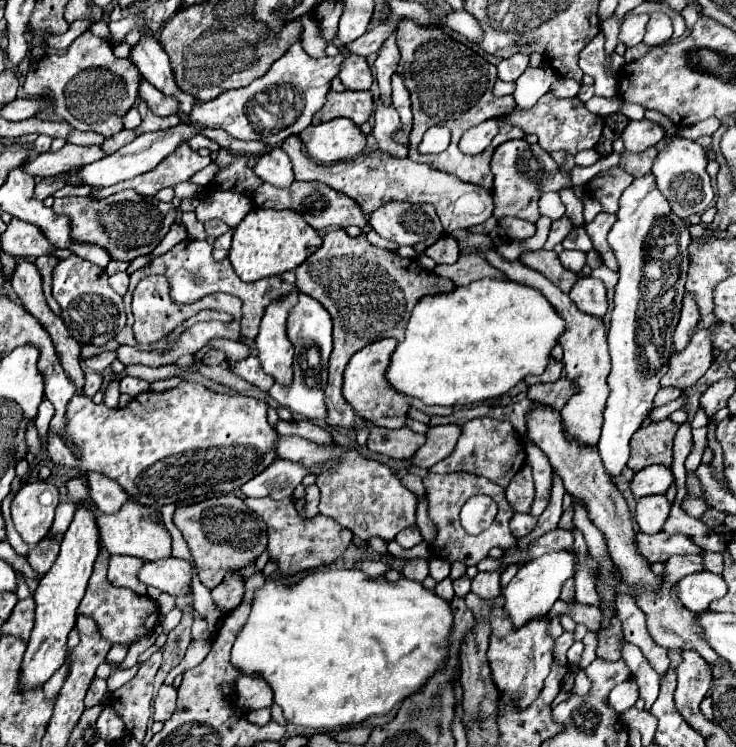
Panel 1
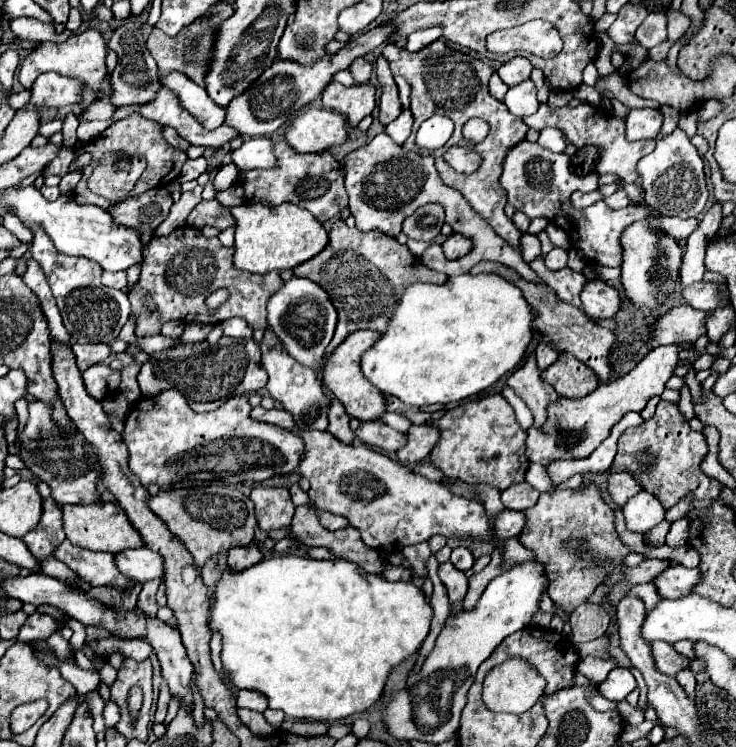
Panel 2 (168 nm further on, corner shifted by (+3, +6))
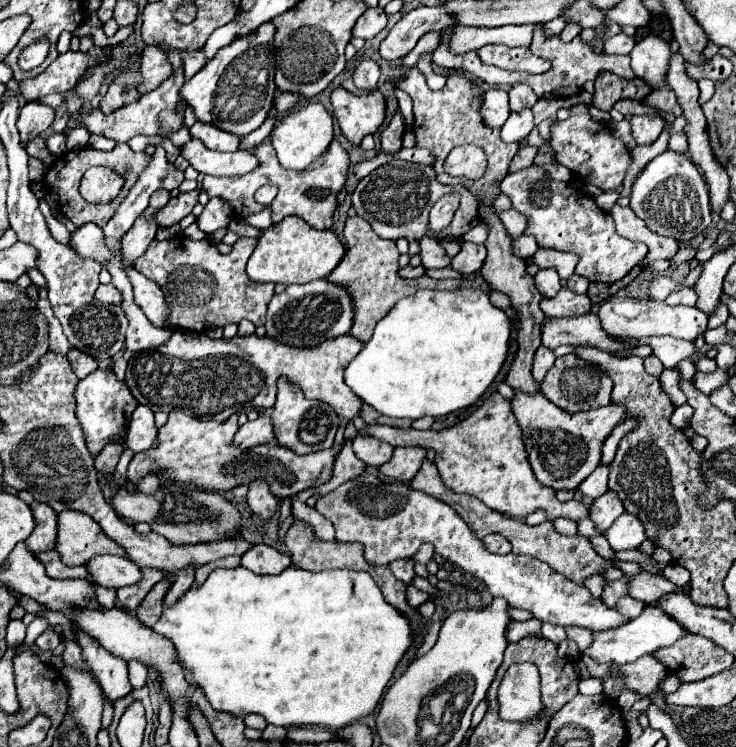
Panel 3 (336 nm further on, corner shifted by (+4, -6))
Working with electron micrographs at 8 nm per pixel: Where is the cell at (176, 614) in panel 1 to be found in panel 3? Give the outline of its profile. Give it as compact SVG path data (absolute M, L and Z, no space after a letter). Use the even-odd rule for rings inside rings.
M243 566L231 570L213 570L205 584L199 588L190 588L173 608L165 610L159 622L153 626L155 632L163 636L173 636L173 644L177 648L179 662L183 662L187 670L187 680L191 686L201 686L209 704L219 712L229 712L233 716L247 716L247 714L261 714L269 724L293 728L293 726L325 726L331 730L341 730L351 722L357 722L369 716L377 706L385 692L385 686L393 678L395 666L401 662L409 646L413 644L413 630L411 622L401 610L395 610L391 604L385 602L381 590L373 582L367 572L355 570L323 570L323 572L309 572L301 568L285 568L281 574L275 576L259 576Z

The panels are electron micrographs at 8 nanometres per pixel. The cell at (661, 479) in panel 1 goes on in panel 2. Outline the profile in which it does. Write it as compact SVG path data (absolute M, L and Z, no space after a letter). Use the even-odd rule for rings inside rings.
M616 472L608 476L608 494L618 506L624 506L640 490L640 484L628 472Z

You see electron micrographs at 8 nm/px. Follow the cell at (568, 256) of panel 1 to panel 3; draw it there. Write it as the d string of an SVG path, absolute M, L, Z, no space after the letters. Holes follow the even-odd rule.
M545 268L545 270L539 270L537 276L535 276L535 286L537 290L543 294L543 296L555 296L561 288L561 278L557 274L557 270L553 268Z

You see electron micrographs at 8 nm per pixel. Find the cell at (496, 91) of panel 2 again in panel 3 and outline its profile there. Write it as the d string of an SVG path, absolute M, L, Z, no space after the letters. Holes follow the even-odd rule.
M491 88L485 92L485 100L481 106L481 116L487 126L499 128L509 116L509 102L507 102L507 92L501 88Z

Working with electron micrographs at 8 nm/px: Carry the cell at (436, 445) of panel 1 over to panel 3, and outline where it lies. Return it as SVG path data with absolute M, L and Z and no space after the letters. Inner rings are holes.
M395 448L393 458L381 466L381 472L387 478L409 484L413 476L419 472L425 456L427 456L425 448Z

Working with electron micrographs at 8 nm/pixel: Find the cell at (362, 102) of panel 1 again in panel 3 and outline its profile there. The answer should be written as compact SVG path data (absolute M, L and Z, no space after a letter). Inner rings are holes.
M335 88L331 92L331 104L343 136L355 146L361 144L363 136L373 134L385 118L385 100L379 90L355 96L343 88Z

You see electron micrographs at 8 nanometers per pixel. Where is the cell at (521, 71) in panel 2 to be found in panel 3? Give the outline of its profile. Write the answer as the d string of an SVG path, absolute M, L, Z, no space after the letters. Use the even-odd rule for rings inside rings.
M527 84L511 86L511 90L509 90L509 104L511 104L513 112L517 112L521 108L531 108L535 102L537 102L537 96Z

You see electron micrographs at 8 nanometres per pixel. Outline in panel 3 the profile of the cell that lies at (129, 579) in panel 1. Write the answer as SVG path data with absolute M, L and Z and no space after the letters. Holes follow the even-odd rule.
M57 550L35 554L35 558L45 564L45 570L51 578L81 578L81 580L89 582L89 568L85 568L85 566L71 568L71 566L61 564L61 558L57 556Z

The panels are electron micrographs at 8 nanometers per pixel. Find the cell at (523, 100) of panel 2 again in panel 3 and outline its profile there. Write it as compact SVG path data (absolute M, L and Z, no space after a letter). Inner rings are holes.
M523 108L521 112L511 112L501 128L501 138L505 142L519 142L521 138L529 136L533 126L535 124L533 124L531 108Z

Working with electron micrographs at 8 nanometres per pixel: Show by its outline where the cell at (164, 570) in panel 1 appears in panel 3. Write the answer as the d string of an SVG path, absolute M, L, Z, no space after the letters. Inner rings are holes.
M97 556L89 564L93 584L105 588L123 588L141 582L141 568L129 558L121 556Z

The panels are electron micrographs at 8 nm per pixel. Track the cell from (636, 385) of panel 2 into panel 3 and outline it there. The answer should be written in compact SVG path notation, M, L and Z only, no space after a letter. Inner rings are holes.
M515 392L511 406L523 430L529 462L533 464L533 474L543 486L549 486L553 490L575 490L579 482L599 466L603 440L627 416L627 408L617 402L611 402L605 408L571 414L549 402L543 394L531 396L525 392Z

